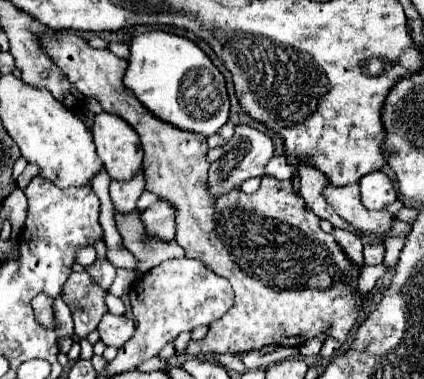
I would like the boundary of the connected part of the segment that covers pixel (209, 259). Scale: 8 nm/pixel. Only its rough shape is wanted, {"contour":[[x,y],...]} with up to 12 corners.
{"contour":[[42,45],[132,125],[176,241],[234,287],[188,355],[338,343],[368,299],[290,179],[212,197],[206,137],[154,119],[124,59]]}

